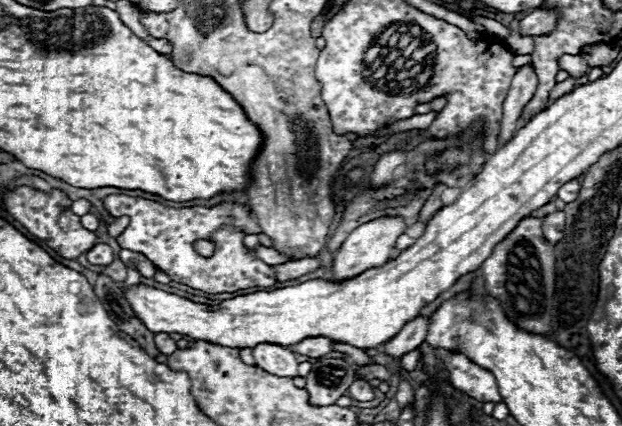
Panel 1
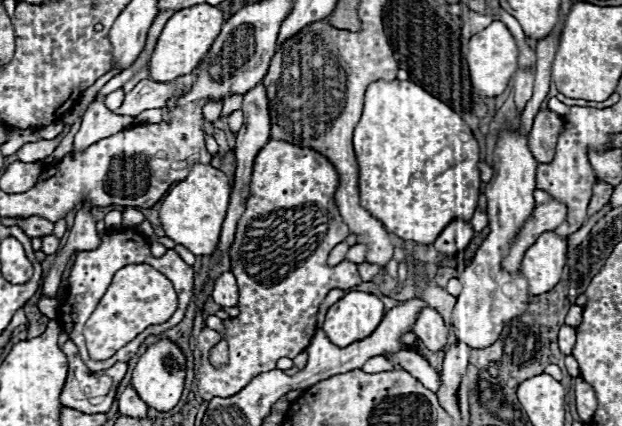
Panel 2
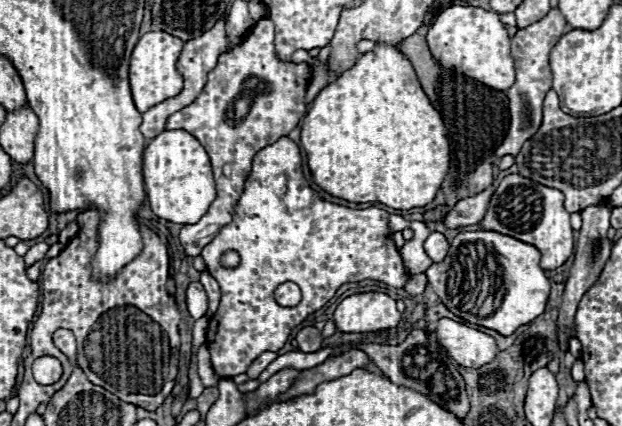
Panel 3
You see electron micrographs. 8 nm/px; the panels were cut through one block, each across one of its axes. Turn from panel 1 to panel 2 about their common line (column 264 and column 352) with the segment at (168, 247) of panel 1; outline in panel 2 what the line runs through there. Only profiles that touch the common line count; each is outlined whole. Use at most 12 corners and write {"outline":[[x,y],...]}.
{"outline":[[268,140],[230,248],[240,316],[204,328],[198,394],[234,396],[306,350],[350,234],[338,174]]}

